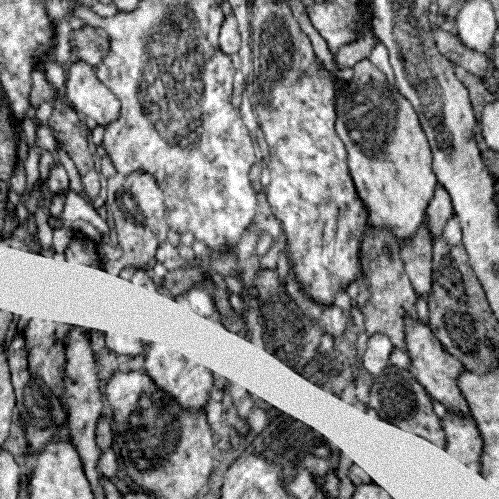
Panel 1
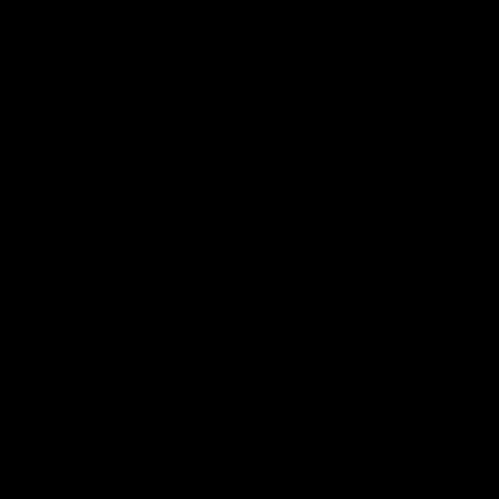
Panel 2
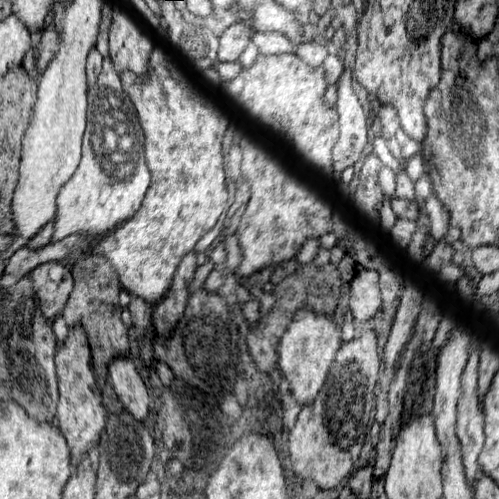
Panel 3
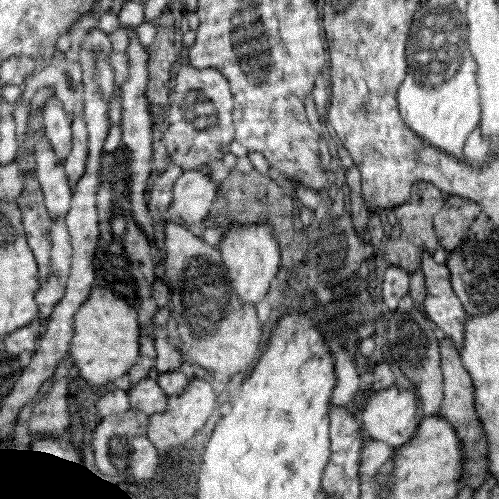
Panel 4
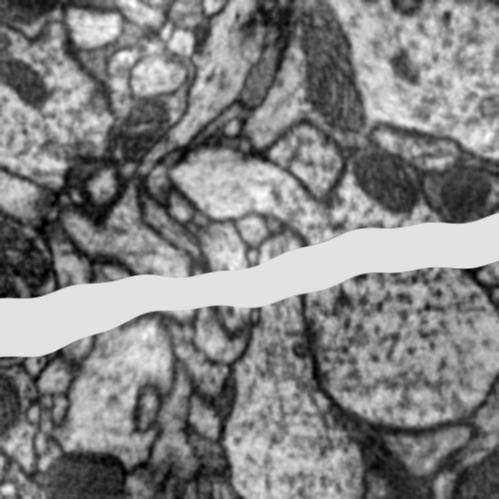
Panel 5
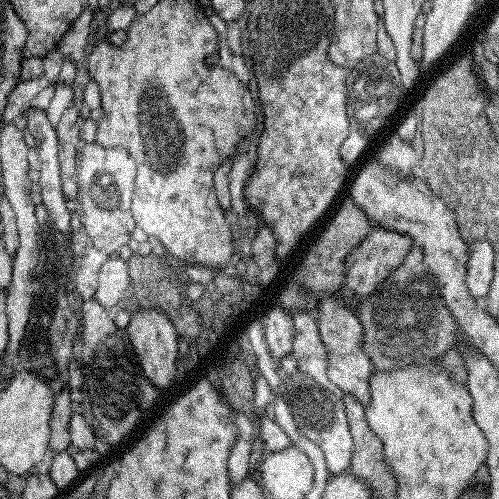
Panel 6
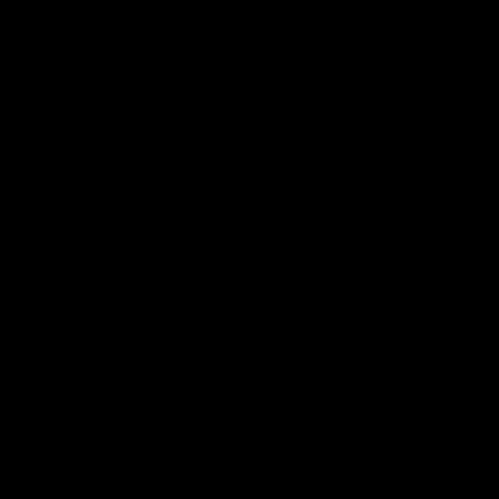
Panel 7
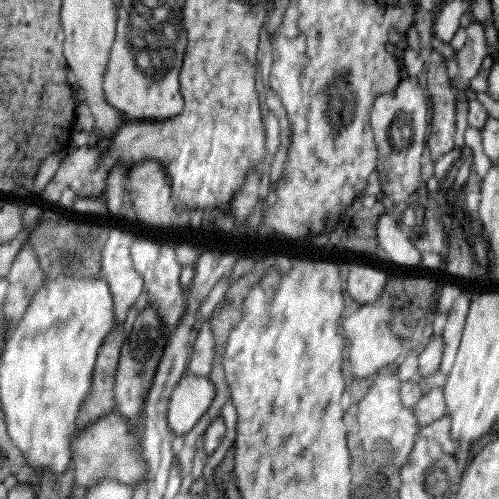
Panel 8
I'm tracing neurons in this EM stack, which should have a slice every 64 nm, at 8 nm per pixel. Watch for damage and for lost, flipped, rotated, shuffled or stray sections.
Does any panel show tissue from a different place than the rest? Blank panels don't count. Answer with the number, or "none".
5

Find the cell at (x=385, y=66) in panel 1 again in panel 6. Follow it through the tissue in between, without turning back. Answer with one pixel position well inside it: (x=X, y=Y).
(x=384, y=46)

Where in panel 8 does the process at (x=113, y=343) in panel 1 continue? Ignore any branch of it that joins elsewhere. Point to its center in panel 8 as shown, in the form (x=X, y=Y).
(x=400, y=251)

